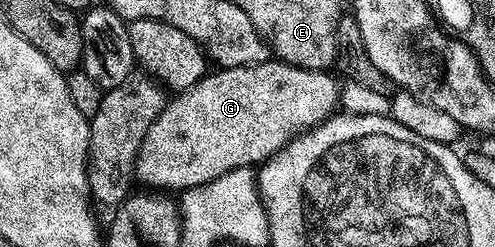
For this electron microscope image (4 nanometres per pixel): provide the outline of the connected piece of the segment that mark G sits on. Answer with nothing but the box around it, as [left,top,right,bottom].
[135,59,339,191]

